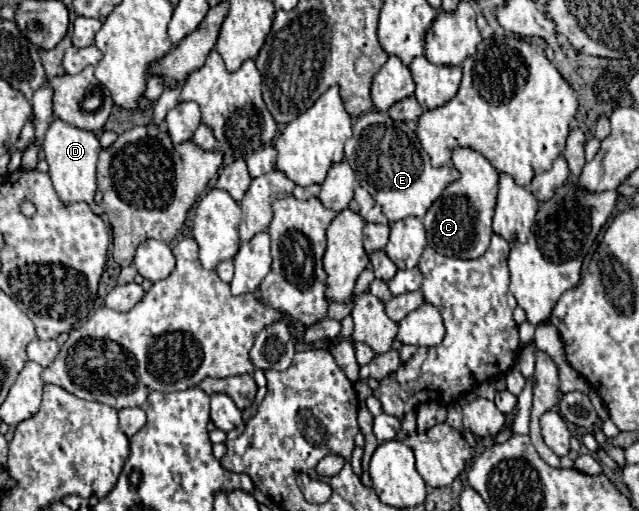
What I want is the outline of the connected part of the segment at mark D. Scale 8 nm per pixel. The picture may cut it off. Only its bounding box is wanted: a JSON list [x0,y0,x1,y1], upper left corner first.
[42,119,100,205]

